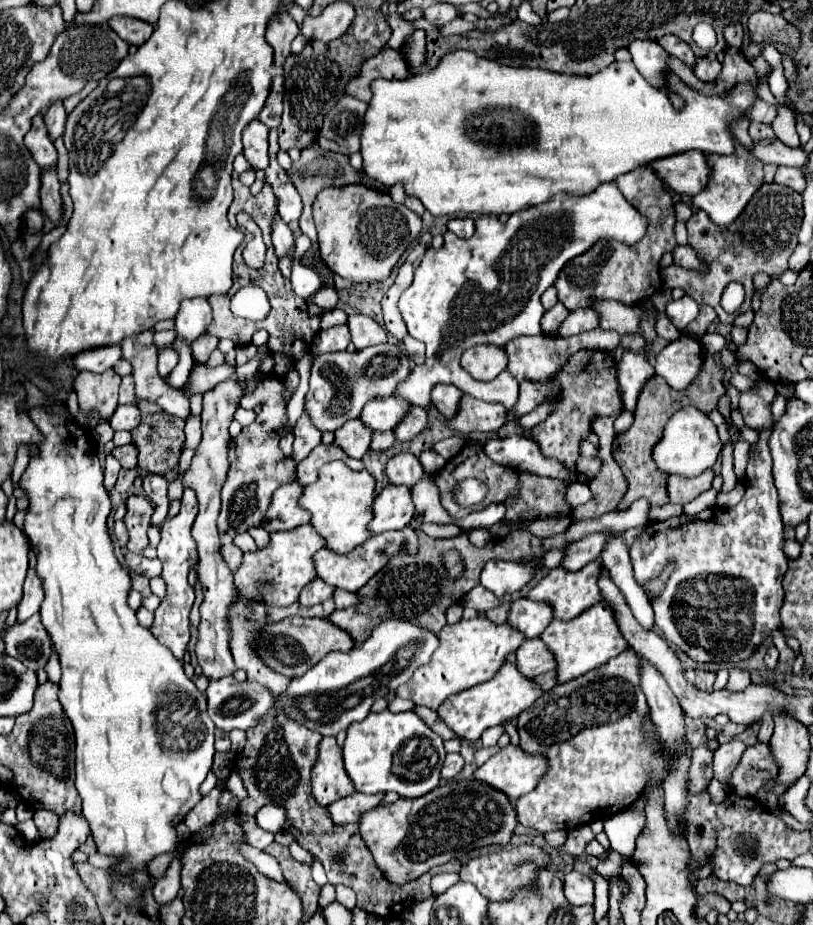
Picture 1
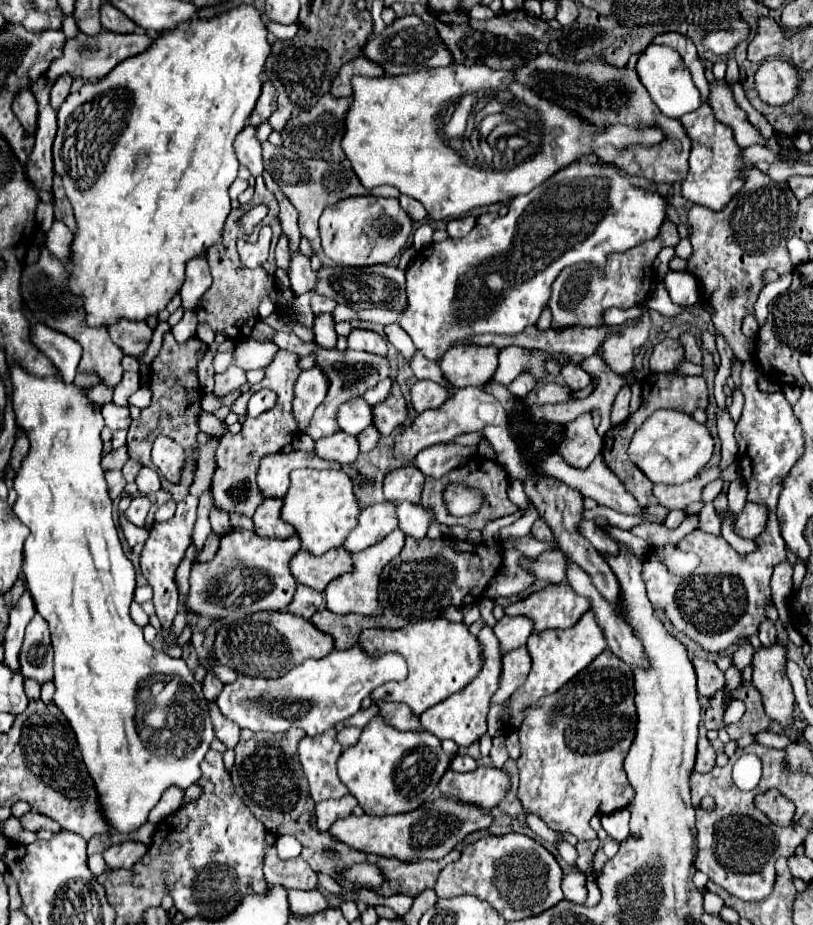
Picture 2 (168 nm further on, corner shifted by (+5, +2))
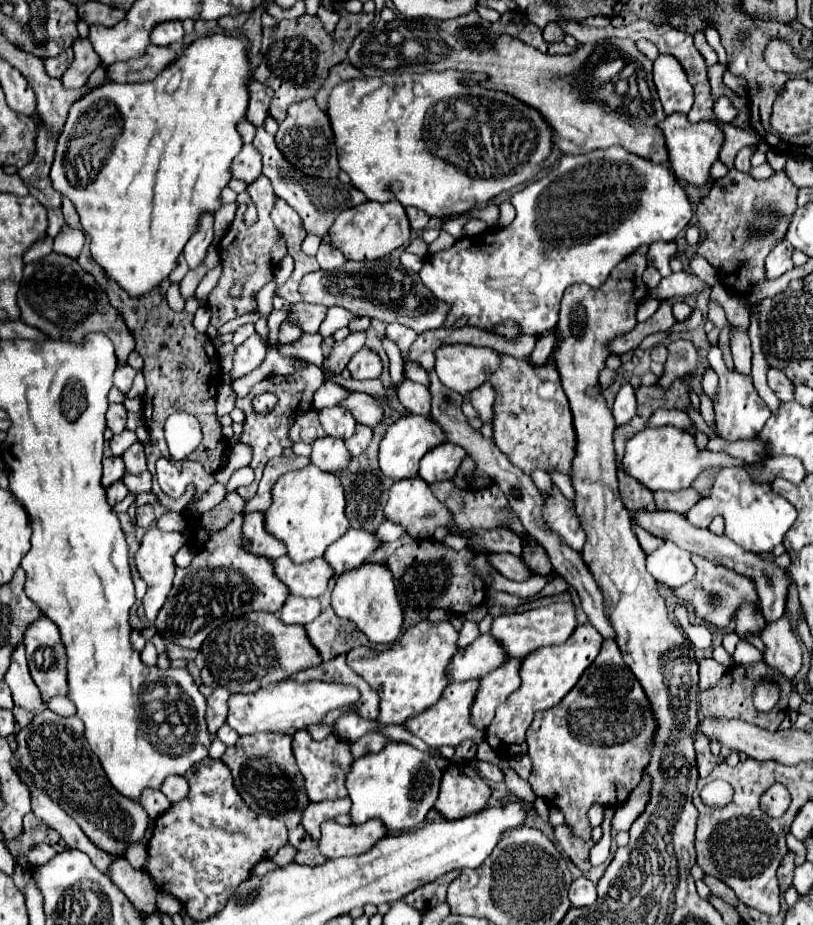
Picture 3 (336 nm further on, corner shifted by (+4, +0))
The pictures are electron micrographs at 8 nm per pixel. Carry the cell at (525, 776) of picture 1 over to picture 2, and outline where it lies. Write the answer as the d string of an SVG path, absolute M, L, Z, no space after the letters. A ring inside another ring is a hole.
M477 766L475 770L463 772L463 774L447 770L443 774L441 782L439 782L439 790L441 790L443 796L463 800L463 802L475 802L477 806L483 806L483 808L489 808L489 810L503 802L509 788L511 788L511 776L507 774L507 770L495 768L495 766Z

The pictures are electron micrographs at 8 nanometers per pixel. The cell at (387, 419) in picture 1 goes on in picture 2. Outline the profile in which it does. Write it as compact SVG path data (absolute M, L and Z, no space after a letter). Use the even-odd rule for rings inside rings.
M363 398L345 402L343 410L339 410L339 426L347 434L359 434L367 426L371 426L373 418L373 408Z

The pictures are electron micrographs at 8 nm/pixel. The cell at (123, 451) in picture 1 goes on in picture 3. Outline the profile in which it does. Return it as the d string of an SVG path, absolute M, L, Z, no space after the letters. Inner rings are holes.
M120 456L104 458L104 460L102 460L102 466L104 466L104 474L102 474L102 486L104 486L104 488L108 488L110 484L118 482L118 480L124 476L124 472L126 472L124 462L122 462Z

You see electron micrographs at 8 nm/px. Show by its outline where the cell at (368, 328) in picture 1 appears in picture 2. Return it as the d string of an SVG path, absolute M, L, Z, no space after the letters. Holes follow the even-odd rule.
M353 328L347 340L349 340L349 350L365 350L379 356L387 354L387 342L373 330Z

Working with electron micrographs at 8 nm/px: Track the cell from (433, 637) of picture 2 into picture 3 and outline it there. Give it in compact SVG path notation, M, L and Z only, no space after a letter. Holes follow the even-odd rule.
M424 620L408 628L404 636L384 652L376 652L372 648L352 648L348 652L348 666L380 696L380 714L376 718L380 726L402 724L408 716L420 714L436 704L448 686L448 680L444 680L444 668L458 650L456 634L458 632L450 622Z

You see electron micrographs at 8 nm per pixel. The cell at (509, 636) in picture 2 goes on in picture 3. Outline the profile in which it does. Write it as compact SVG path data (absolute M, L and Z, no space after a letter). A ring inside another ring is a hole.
M482 634L470 646L460 648L446 668L448 682L466 682L480 680L490 674L496 666L504 664L504 652L492 636Z

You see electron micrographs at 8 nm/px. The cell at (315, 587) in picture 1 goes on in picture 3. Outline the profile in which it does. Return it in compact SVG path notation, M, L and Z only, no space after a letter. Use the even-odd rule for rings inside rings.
M288 596L278 612L284 624L300 624L300 626L312 622L318 614L320 602L316 598L302 598L302 596Z

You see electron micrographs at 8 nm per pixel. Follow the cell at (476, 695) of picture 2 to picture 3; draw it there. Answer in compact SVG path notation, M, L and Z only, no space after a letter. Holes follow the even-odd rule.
M472 682L472 684L448 684L444 688L444 694L442 698L428 710L424 710L422 714L416 714L416 716L410 716L402 726L416 738L424 740L426 744L434 746L434 748L440 748L444 744L452 744L452 746L458 746L462 740L466 738L472 738L476 742L482 740L482 732L478 732L476 728L472 728L470 724L470 704L472 704L472 696L476 694L476 686L478 682Z

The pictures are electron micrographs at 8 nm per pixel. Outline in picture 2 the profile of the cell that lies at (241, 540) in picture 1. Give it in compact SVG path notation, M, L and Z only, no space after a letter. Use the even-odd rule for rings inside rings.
M212 508L209 515L209 520L212 530L220 536L223 536L224 533L227 533L232 529L229 513L219 510L218 508Z

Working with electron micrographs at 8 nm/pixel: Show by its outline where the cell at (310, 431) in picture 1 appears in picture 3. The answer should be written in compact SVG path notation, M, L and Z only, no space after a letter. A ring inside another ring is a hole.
M350 332L342 342L336 342L332 346L332 356L326 358L326 368L334 372L342 372L348 360L364 346L364 342L366 342L366 332Z

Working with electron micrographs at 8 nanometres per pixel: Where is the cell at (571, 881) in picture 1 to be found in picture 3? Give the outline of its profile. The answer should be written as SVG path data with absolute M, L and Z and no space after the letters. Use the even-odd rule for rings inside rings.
M584 876L576 878L570 886L570 894L568 894L570 902L574 908L584 908L584 906L592 906L596 902L596 884Z

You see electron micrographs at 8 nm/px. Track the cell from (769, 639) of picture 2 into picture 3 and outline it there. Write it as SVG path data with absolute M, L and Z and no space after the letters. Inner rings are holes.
M640 512L640 516L636 516L636 524L642 526L644 530L652 532L654 536L662 538L662 540L670 540L674 544L678 544L682 550L690 552L690 554L698 554L706 560L712 560L716 564L722 564L746 578L750 578L756 586L756 592L758 592L758 602L760 602L760 608L764 612L764 618L766 622L772 622L772 620L778 620L782 614L784 614L784 608L786 608L786 596L788 596L788 588L792 584L792 578L788 576L786 570L782 570L778 564L774 564L772 560L766 560L754 552L748 552L744 548L740 548L738 544L734 544L732 540L728 540L726 536L716 536L712 534L710 530L706 528L698 528L698 526L692 526L686 516L678 514L678 512Z

